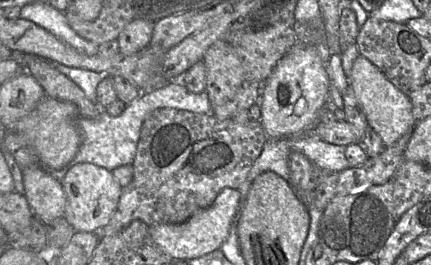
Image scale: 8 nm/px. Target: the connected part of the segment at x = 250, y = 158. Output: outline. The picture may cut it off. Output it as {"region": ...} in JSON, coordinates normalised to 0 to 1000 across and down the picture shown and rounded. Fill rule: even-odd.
{"region":[[[371,408],[353,419],[327,479],[309,611],[309,675],[283,709],[267,804],[227,875],[230,917],[239,898],[260,894],[278,875],[311,830],[327,830],[346,853],[432,838],[459,796],[485,781],[517,709],[550,713],[571,683],[619,525],[606,457],[550,464],[534,445],[510,453],[494,426],[455,426],[406,408]]]}

